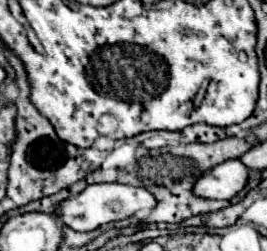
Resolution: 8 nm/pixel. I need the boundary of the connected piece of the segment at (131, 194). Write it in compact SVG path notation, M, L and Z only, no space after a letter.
M100 183L100 185L88 185L82 193L68 197L58 203L54 215L60 219L60 223L68 225L74 231L94 231L96 227L126 219L134 215L140 209L152 209L156 205L154 197L150 191L144 187L132 187L132 185L122 185L122 183Z

